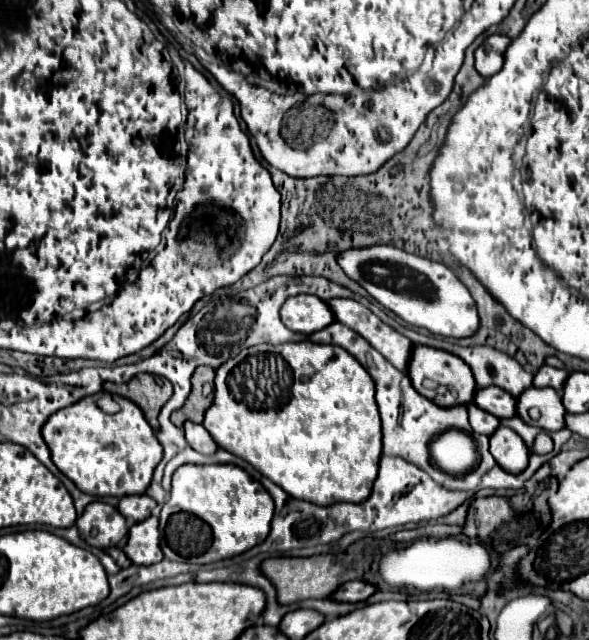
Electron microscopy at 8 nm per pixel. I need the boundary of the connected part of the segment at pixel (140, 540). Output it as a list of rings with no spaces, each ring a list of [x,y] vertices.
[[[156,515],[144,519],[142,523],[134,523],[130,527],[124,553],[130,557],[134,565],[154,565],[164,559],[160,549],[160,533],[158,533]]]

